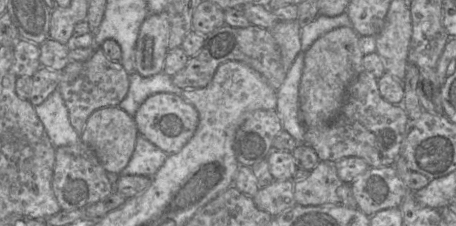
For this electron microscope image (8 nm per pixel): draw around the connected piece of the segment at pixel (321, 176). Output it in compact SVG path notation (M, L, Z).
M320 161L305 180L294 183L296 203L302 206L339 204L337 190L343 183L334 163Z

